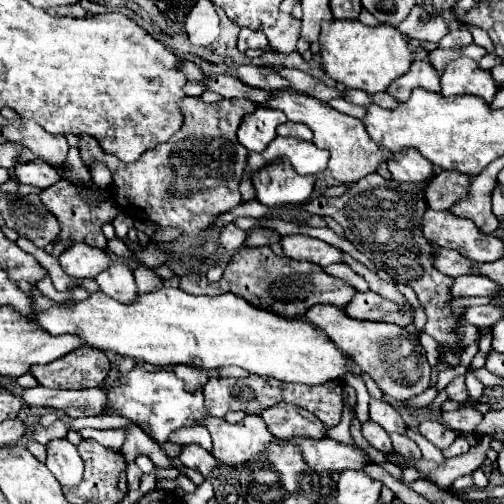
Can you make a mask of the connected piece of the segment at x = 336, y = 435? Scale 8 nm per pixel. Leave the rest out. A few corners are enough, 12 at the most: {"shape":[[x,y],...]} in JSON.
{"shape":[[344,408],[338,426],[328,428],[328,438],[342,444],[354,444],[350,436],[352,408]]}

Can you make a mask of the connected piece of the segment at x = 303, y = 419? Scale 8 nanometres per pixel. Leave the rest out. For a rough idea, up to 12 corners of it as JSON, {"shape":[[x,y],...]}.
{"shape":[[294,404],[262,412],[278,438],[324,438],[326,426]]}

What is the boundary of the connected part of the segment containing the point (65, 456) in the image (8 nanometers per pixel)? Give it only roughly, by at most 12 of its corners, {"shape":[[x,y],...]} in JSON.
{"shape":[[66,438],[52,440],[46,466],[68,488],[80,484],[84,464]]}

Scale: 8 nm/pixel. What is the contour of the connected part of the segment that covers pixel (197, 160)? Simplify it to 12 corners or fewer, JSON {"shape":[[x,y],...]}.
{"shape":[[182,98],[168,142],[124,164],[80,136],[112,170],[124,214],[196,240],[242,202],[256,104]]}

